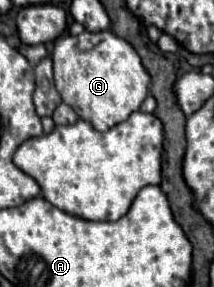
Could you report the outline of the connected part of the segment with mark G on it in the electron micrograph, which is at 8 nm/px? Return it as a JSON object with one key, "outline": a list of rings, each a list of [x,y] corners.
{"outline":[[[112,31],[60,35],[54,43],[56,55],[52,49],[52,61],[56,91],[64,103],[74,107],[80,119],[88,121],[96,131],[108,131],[140,109],[148,95],[150,75],[142,67],[140,57],[130,43],[116,37]]]}

